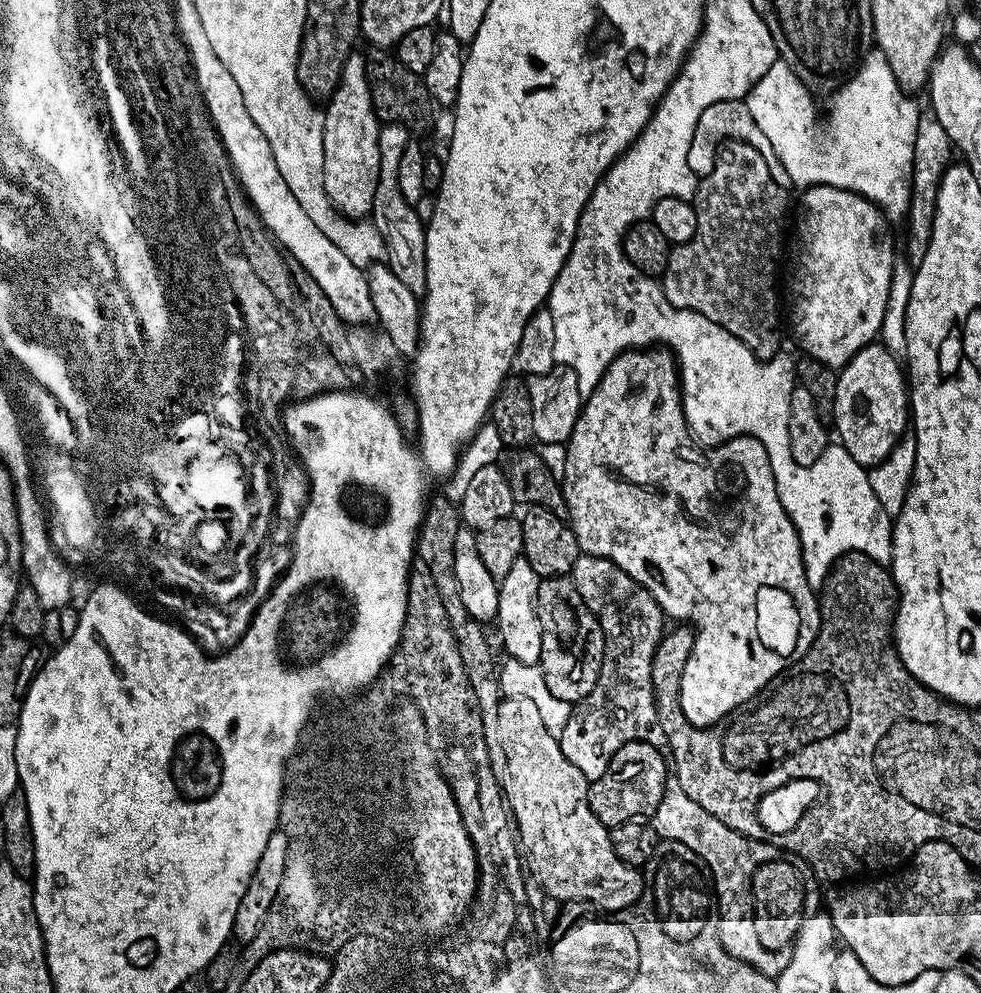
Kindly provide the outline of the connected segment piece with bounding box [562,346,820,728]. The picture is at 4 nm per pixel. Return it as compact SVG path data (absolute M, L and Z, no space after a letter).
M649 346L643 350L621 352L620 355L614 358L614 362L610 362L610 366L602 374L602 378L596 383L596 387L593 388L591 392L587 393L586 399L583 401L583 407L580 410L580 416L577 418L577 424L573 428L573 434L566 443L568 453L564 456L562 487L564 489L564 500L568 503L567 519L570 521L574 534L578 538L581 553L588 553L590 555L609 559L610 562L620 567L634 583L639 584L656 599L663 615L667 617L669 621L676 620L672 622L687 622L694 629L692 649L686 658L686 662L682 666L682 678L680 679L680 709L682 710L685 720L687 720L693 728L706 728L718 723L727 712L733 712L739 704L744 704L752 696L758 695L771 680L774 680L777 676L783 674L785 670L787 670L789 664L797 664L797 662L810 650L810 646L814 642L814 638L818 634L820 627L816 625L816 608L813 608L812 596L809 595L807 585L804 582L805 571L803 570L803 556L799 546L799 536L795 532L794 522L787 516L786 510L783 509L782 502L779 501L778 491L775 490L774 473L770 466L770 454L766 454L766 446L762 446L762 442L758 442L753 436L735 436L733 440L725 440L723 444L709 447L707 451L705 451L705 449L700 446L691 448L691 446L688 445L688 440L690 441L690 433L688 430L688 423L684 421L684 401L680 391L680 378L678 375L678 361L676 357L672 355L671 351L665 350L660 346Z

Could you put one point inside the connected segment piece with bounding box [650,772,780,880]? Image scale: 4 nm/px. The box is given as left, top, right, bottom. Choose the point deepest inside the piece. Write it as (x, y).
(679, 818)

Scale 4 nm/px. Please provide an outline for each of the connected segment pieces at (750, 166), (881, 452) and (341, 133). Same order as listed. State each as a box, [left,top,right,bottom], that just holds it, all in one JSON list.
[[662,139,788,362],[832,342,910,466],[322,54,382,218]]

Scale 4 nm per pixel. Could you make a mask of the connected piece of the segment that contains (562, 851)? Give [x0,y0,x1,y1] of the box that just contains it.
[494,696,645,914]

